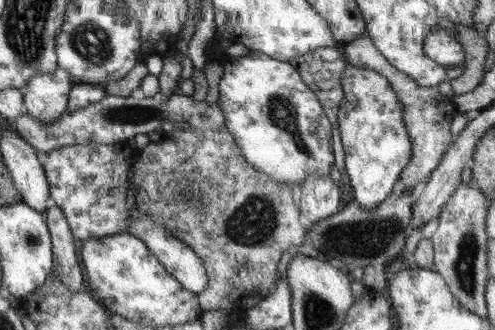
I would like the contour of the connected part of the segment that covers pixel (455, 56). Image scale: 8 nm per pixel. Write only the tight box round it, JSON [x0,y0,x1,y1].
[423,25,465,66]

